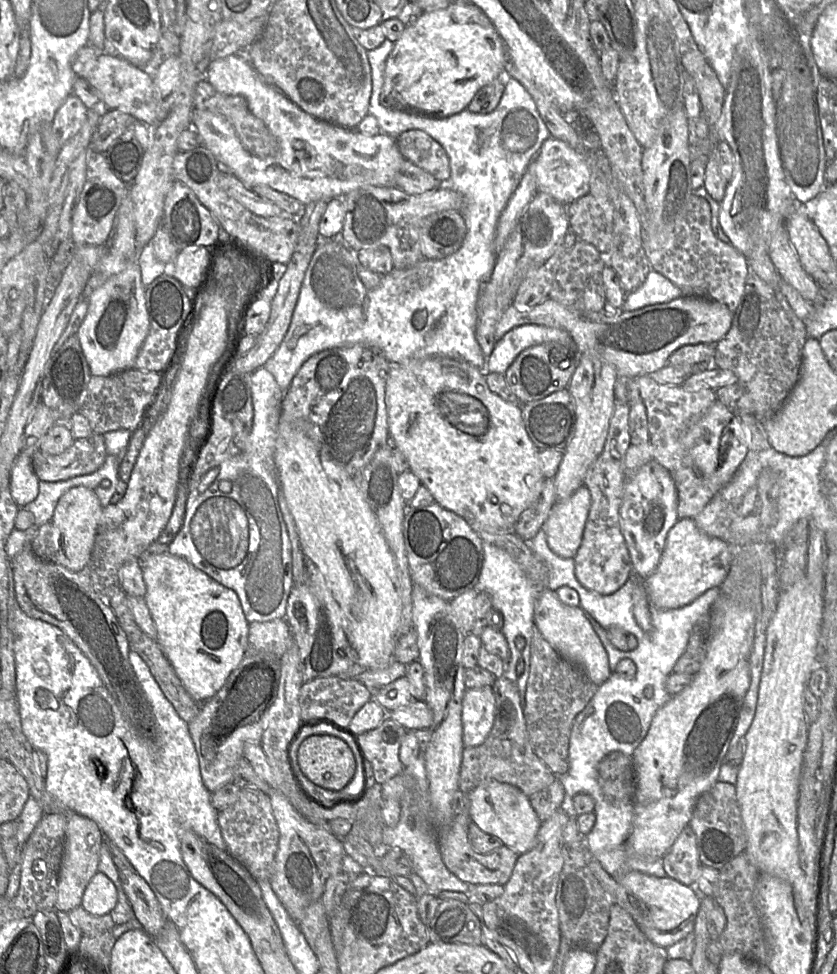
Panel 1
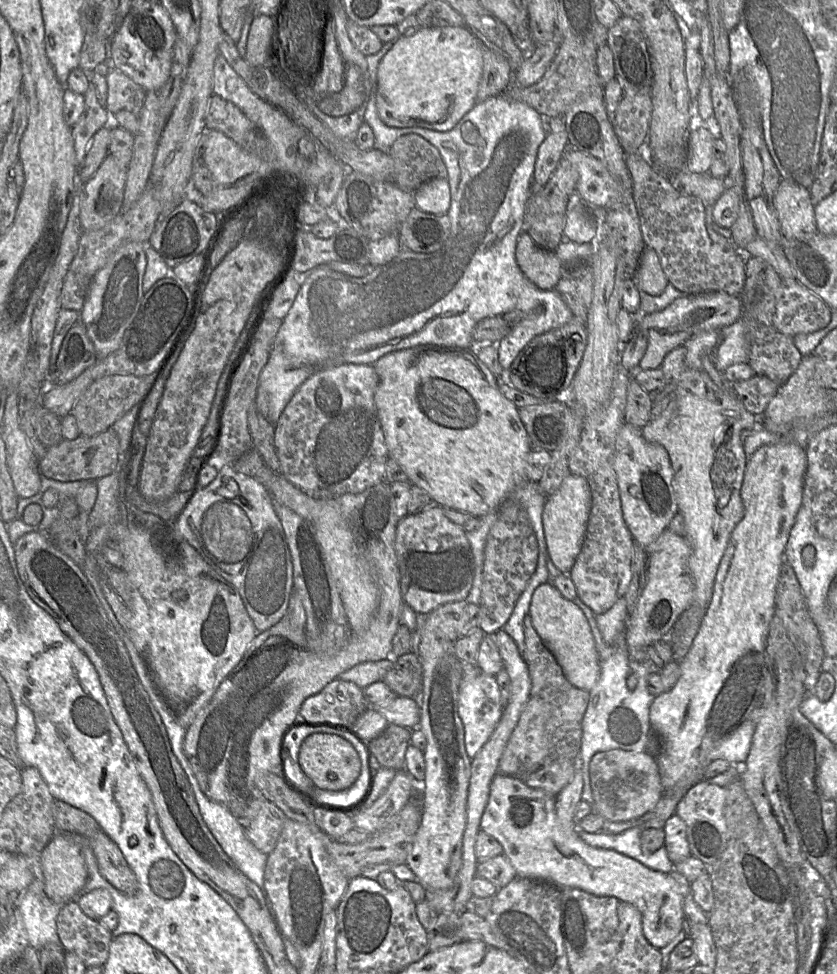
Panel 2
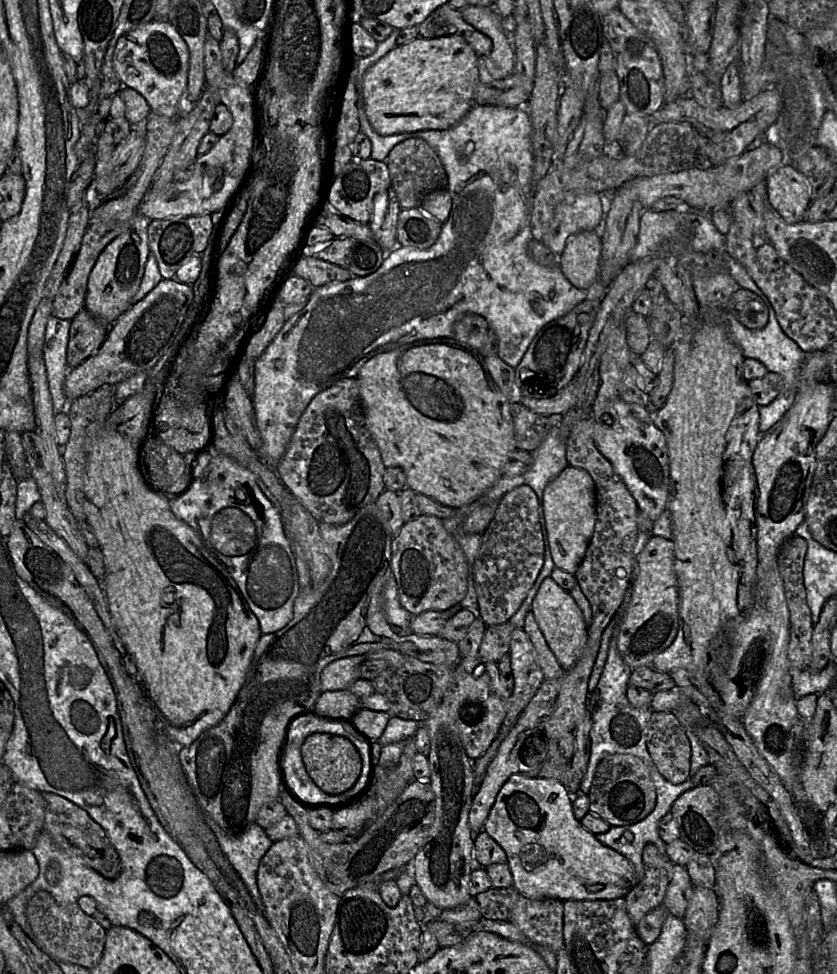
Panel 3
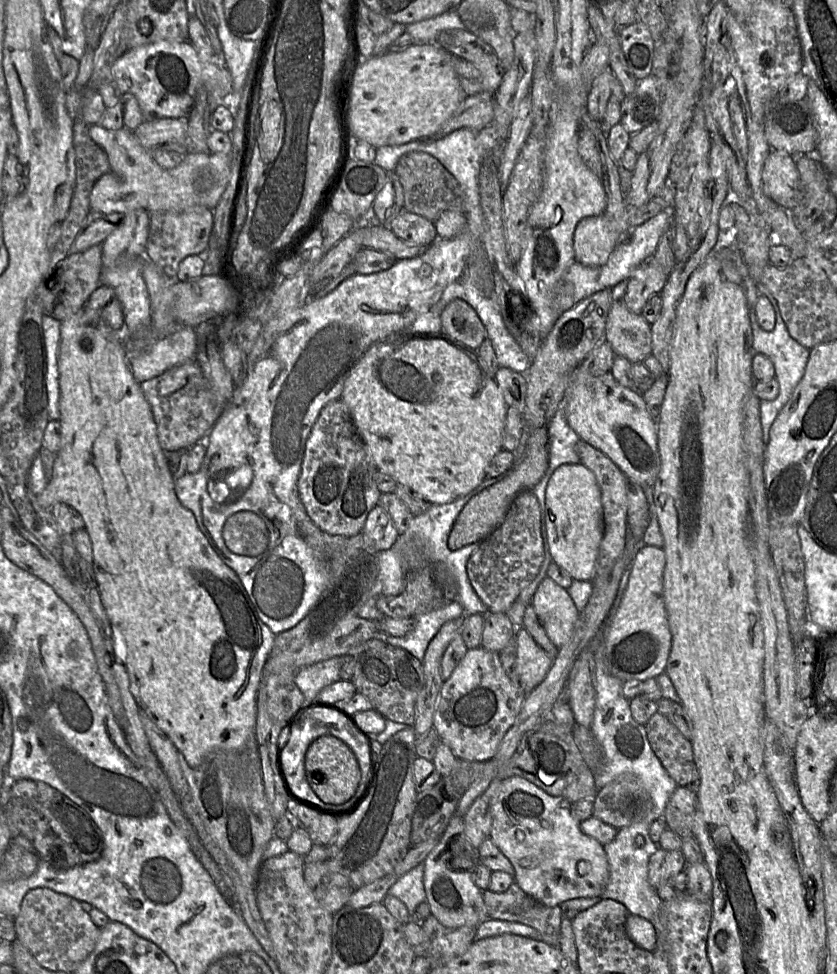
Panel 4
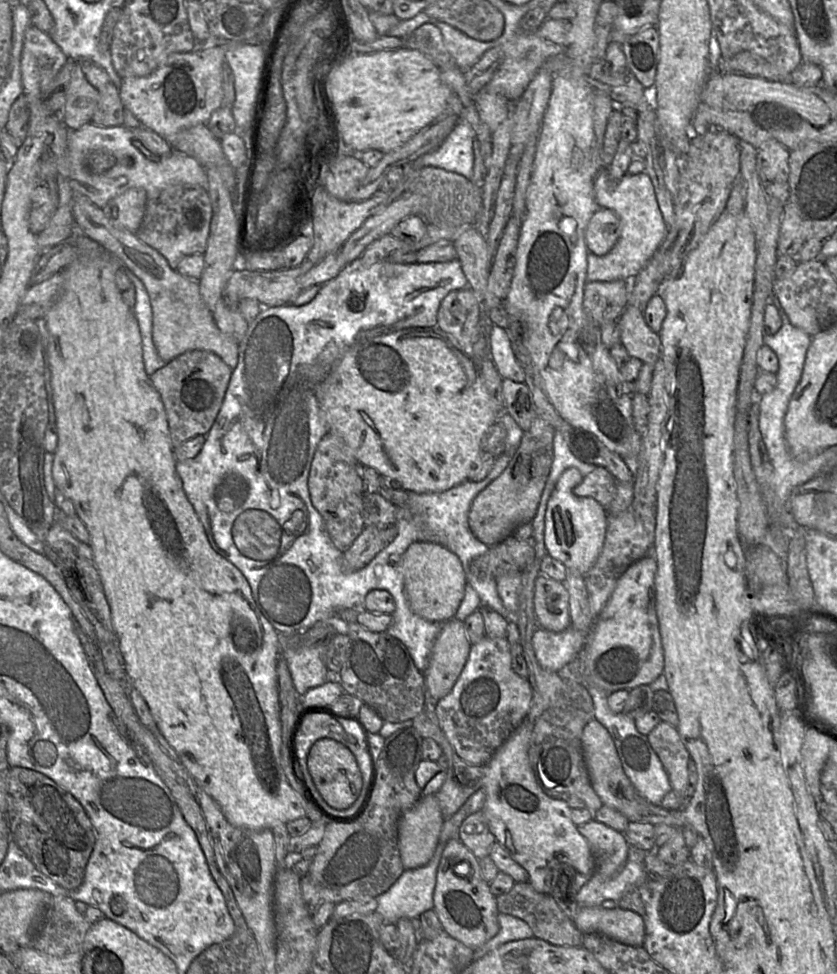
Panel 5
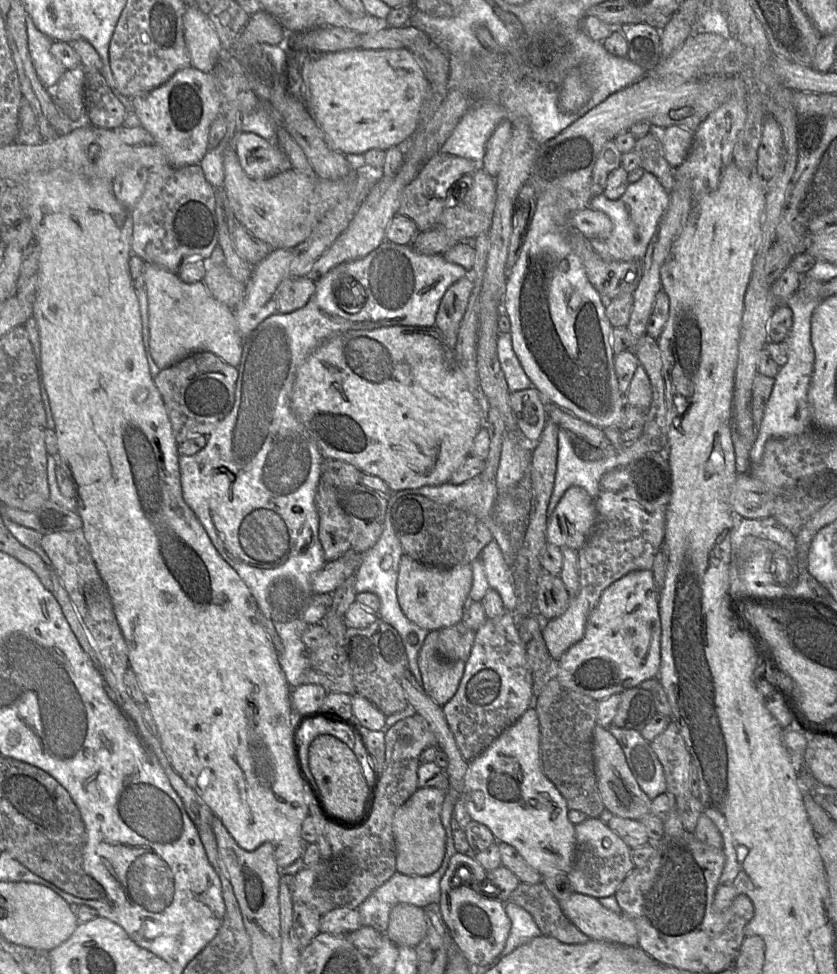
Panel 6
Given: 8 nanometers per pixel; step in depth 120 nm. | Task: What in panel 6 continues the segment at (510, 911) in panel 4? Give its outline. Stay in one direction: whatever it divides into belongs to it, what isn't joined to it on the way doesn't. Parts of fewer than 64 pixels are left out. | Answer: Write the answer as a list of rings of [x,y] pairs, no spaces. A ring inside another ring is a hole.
[[[520,882],[508,902],[529,912],[544,936],[553,937],[565,944],[584,944],[590,940],[566,917],[559,902],[544,883]]]

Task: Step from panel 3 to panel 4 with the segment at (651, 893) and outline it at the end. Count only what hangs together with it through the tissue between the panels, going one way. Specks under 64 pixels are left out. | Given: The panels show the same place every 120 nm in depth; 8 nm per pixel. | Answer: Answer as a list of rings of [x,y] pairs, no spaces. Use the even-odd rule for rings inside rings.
[[[658,849],[649,859],[648,881],[654,889],[669,878],[686,870],[687,861],[681,850]]]

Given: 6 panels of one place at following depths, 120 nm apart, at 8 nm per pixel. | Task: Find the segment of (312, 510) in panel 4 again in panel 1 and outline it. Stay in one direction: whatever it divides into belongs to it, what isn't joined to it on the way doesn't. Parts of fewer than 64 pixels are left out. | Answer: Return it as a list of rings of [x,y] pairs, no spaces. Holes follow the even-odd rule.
[[[351,345],[320,351],[309,357],[285,392],[281,420],[292,423],[319,448],[323,459],[330,459],[350,474],[366,466],[389,440],[385,387],[391,363],[376,348]]]

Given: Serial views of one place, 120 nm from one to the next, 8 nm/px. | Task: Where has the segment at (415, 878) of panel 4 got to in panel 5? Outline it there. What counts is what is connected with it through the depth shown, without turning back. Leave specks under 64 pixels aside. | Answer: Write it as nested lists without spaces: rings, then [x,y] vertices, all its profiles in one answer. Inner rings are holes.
[[[440,842],[431,860],[422,867],[404,870],[395,883],[384,893],[376,897],[378,913],[384,923],[395,924],[400,918],[418,918],[423,912],[433,909],[433,893],[436,883],[437,868],[447,842]]]

